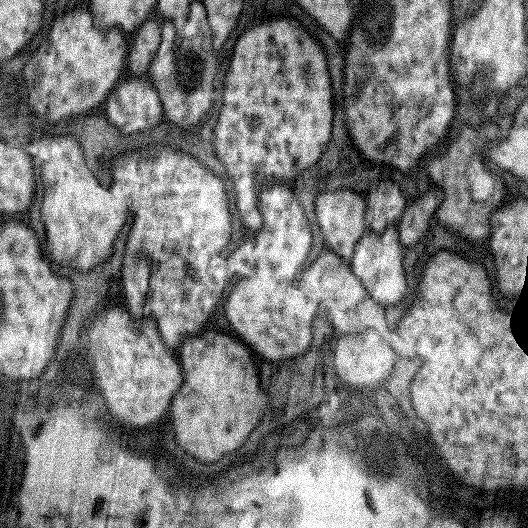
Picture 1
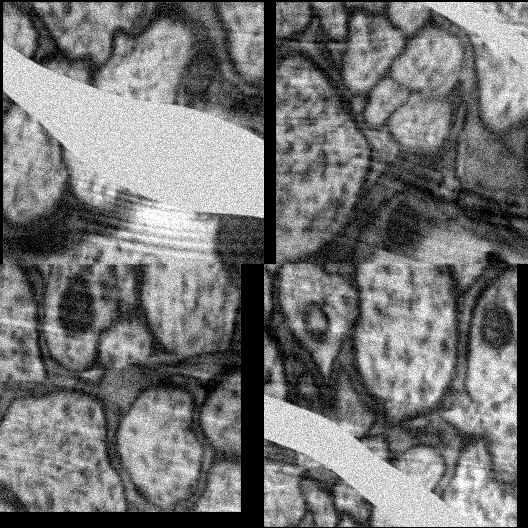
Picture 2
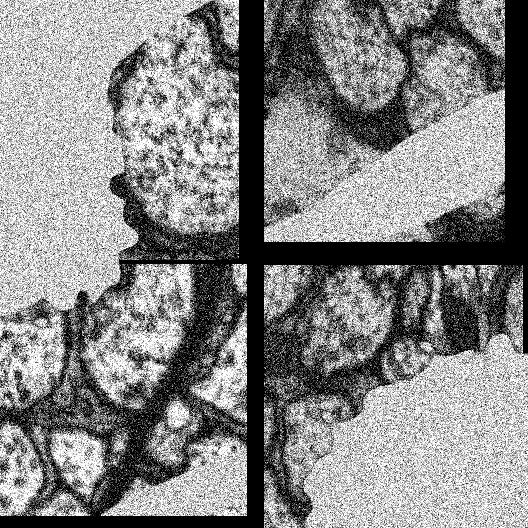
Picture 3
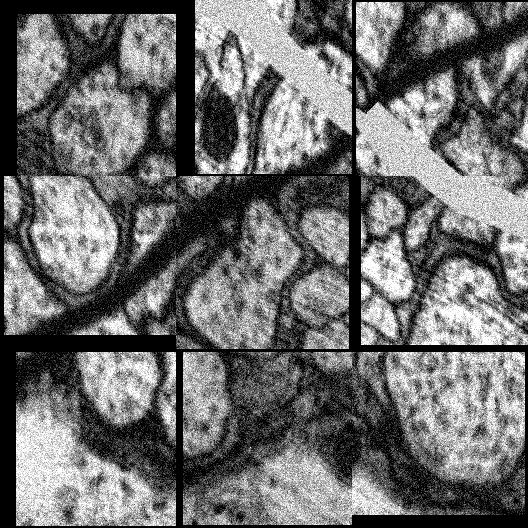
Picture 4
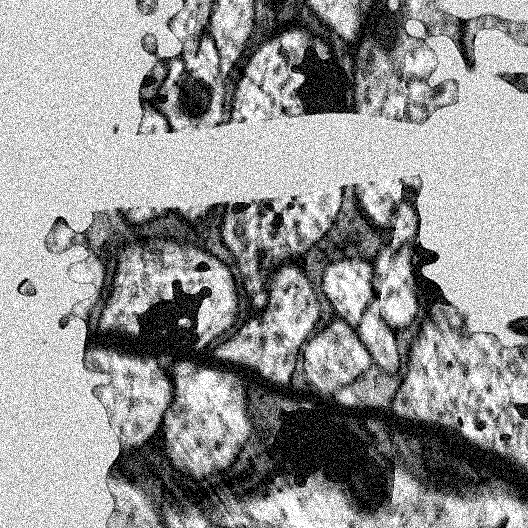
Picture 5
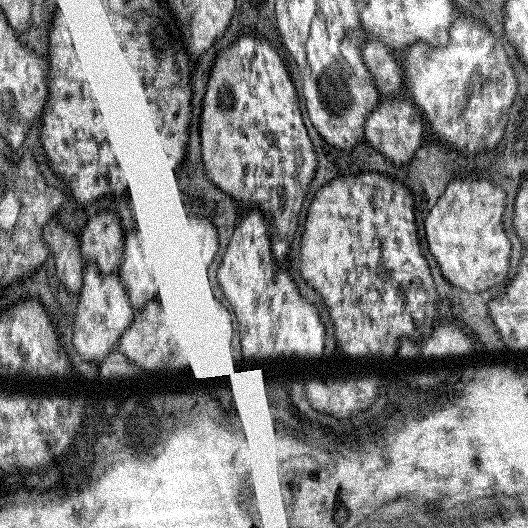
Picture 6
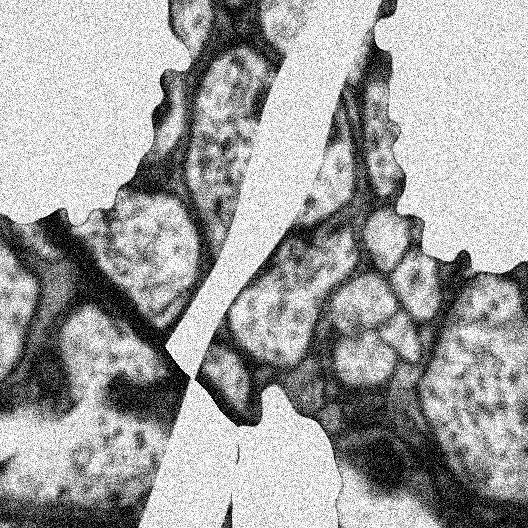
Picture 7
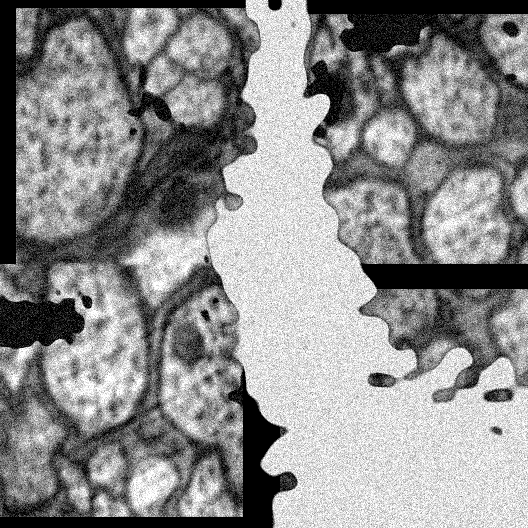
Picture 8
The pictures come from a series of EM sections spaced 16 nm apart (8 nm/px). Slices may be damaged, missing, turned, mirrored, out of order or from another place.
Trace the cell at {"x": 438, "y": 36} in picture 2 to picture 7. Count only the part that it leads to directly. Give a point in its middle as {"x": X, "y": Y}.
{"x": 363, "y": 303}

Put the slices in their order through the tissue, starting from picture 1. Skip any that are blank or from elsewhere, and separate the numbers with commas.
1, 3, 5, 6, 4, 7, 8, 2

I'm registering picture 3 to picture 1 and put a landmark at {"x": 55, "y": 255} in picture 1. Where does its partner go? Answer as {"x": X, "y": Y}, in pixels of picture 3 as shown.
{"x": 295, "y": 493}

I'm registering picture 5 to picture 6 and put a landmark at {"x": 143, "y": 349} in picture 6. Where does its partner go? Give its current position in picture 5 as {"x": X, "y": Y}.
{"x": 348, "y": 365}

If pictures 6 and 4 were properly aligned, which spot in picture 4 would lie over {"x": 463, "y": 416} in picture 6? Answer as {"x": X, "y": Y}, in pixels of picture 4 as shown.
{"x": 80, "y": 462}

